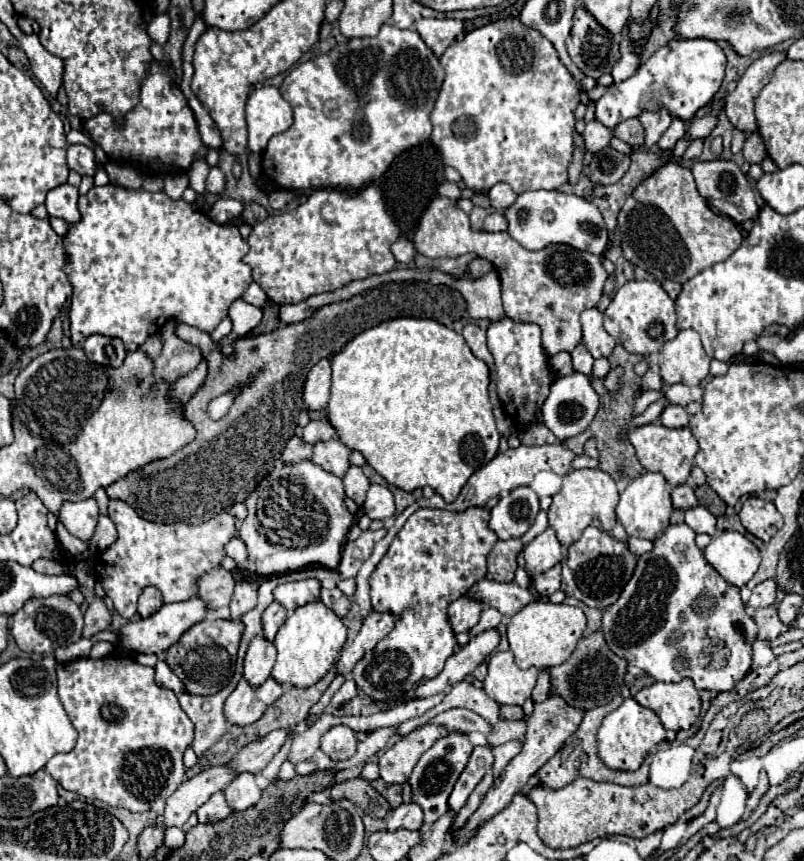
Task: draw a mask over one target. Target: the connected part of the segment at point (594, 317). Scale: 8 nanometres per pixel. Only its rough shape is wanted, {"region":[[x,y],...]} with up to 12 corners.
{"region":[[596,307],[580,315],[582,345],[594,359],[610,357],[616,341]]}

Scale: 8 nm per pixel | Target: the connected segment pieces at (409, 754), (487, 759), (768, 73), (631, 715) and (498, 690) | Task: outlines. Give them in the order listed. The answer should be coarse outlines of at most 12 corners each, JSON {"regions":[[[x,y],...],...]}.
{"regions":[[[422,725],[380,755],[380,777],[406,783],[420,753],[450,731]],[[474,747],[466,769],[448,797],[448,809],[458,813],[468,795],[490,771],[494,755]],[[786,53],[754,61],[726,95],[730,123],[754,133],[754,101]],[[628,697],[604,717],[598,755],[610,769],[636,771],[666,741],[652,709]],[[512,651],[492,653],[484,689],[500,705],[522,705],[538,669],[518,669]]]}

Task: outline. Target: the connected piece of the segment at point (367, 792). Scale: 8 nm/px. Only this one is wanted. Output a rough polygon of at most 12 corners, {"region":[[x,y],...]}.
{"region":[[364,779],[330,787],[332,801],[348,799],[370,817],[384,817],[388,801]]}

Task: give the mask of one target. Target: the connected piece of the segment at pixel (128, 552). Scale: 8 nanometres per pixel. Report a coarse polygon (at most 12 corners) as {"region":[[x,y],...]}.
{"region":[[109,501],[118,541],[94,571],[132,619],[144,587],[196,595],[234,537],[234,517],[150,523]]}

